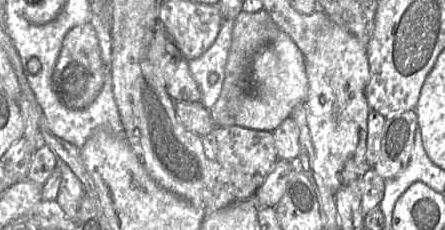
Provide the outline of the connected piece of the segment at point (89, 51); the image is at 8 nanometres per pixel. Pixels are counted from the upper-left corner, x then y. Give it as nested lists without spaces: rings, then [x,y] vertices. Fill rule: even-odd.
[[[91,23],[73,27],[64,37],[52,75],[52,87],[60,103],[68,109],[80,110],[98,96],[105,81],[107,66],[101,58],[96,31]]]

